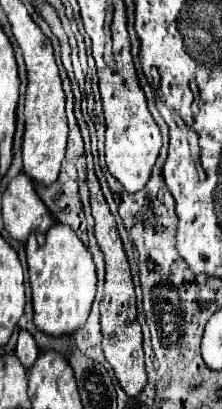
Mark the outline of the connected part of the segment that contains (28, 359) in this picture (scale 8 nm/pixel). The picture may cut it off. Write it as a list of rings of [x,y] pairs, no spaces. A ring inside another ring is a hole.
[[[20,331],[20,337],[18,337],[18,345],[16,345],[16,357],[20,359],[20,363],[30,369],[34,365],[34,361],[38,359],[38,347],[36,347],[36,341],[34,337],[28,333],[28,331]]]

